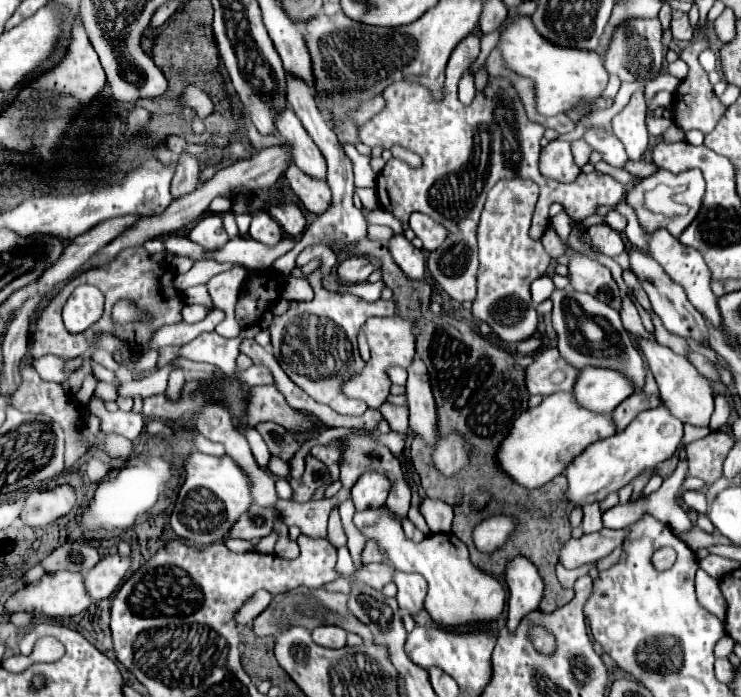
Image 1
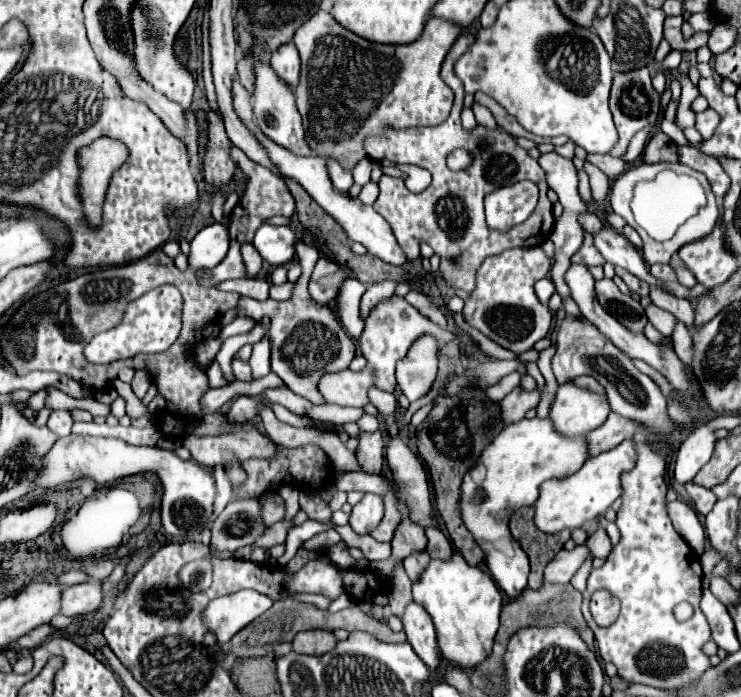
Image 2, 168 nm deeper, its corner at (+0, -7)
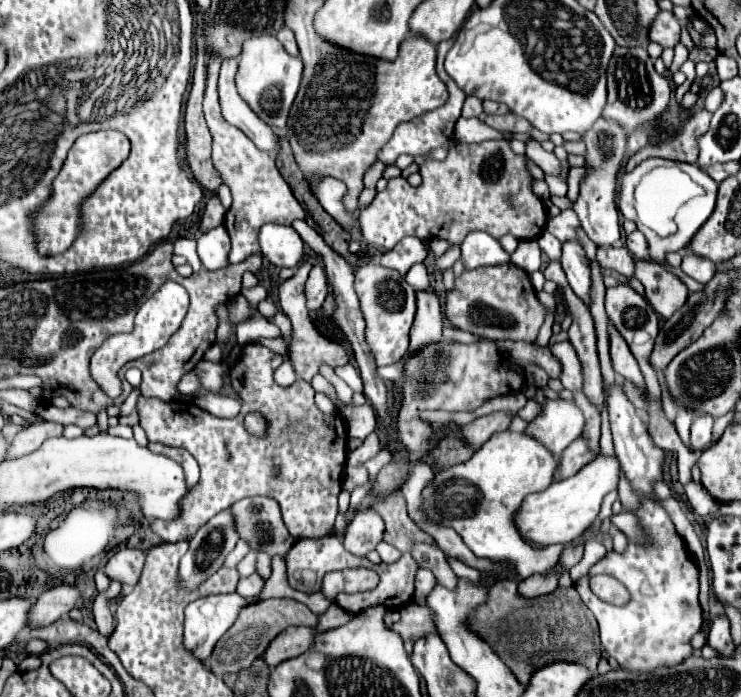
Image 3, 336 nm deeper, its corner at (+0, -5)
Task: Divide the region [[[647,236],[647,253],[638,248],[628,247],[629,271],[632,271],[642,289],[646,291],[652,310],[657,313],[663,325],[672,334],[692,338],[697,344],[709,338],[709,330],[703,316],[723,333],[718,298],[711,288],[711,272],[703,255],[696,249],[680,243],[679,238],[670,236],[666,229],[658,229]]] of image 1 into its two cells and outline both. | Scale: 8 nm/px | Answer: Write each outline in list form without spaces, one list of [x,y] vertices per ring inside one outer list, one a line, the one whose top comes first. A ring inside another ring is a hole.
[[[658,229],[652,233],[645,232],[647,236],[647,253],[651,258],[666,270],[671,280],[678,282],[685,289],[686,296],[690,304],[694,305],[695,309],[703,316],[706,316],[709,321],[714,324],[718,332],[723,333],[720,312],[718,312],[718,298],[715,297],[711,288],[711,272],[708,264],[704,260],[703,255],[696,249],[691,249],[687,245],[680,243],[679,238],[670,236],[670,232],[666,229]]]
[[[631,246],[626,249],[626,252],[629,257],[629,271],[632,271],[638,278],[639,284],[646,291],[650,303],[652,303],[652,310],[657,313],[666,329],[672,334],[679,335],[679,337],[685,339],[690,337],[697,344],[701,344],[706,338],[708,339],[709,330],[703,315],[695,309],[694,305],[690,304],[685,289],[678,282],[671,280],[669,275],[666,274],[666,270],[654,258],[651,258],[649,253]]]

